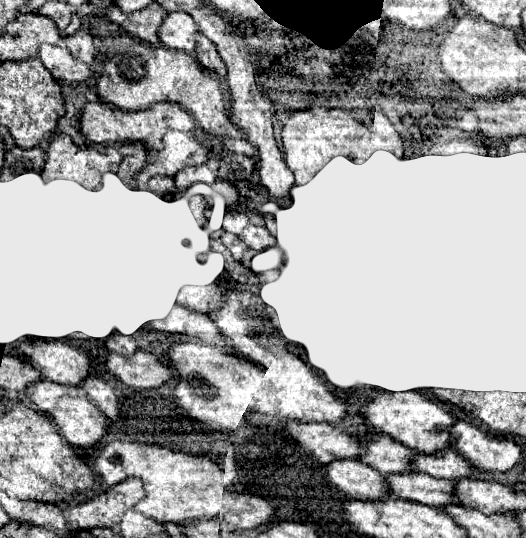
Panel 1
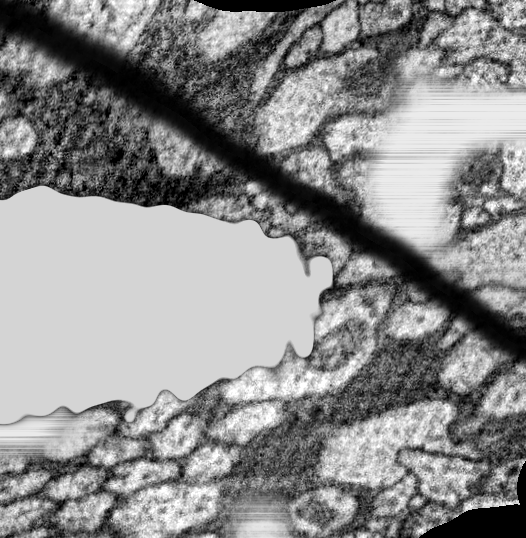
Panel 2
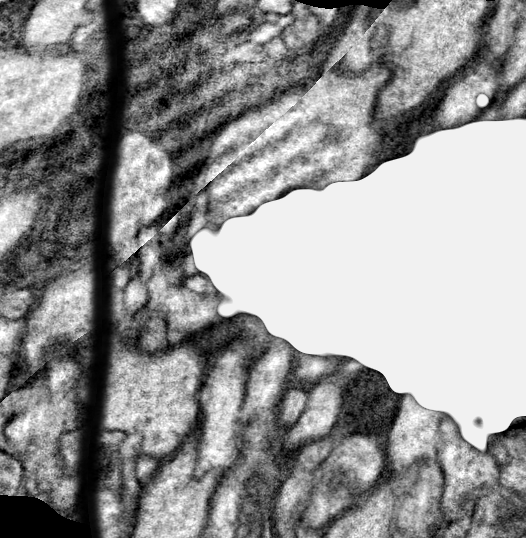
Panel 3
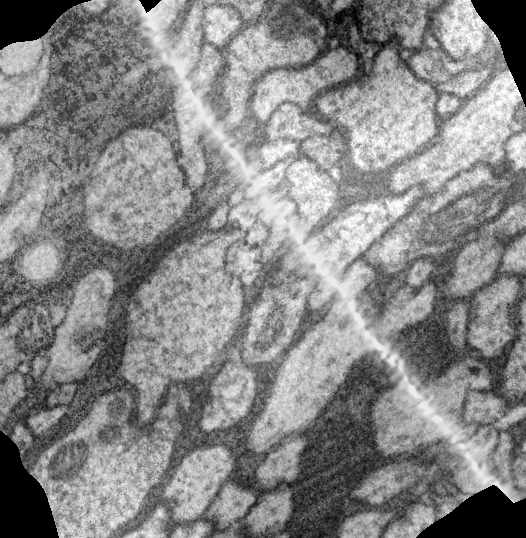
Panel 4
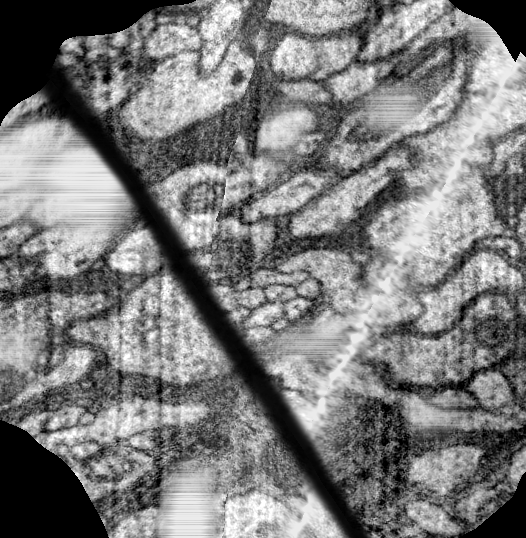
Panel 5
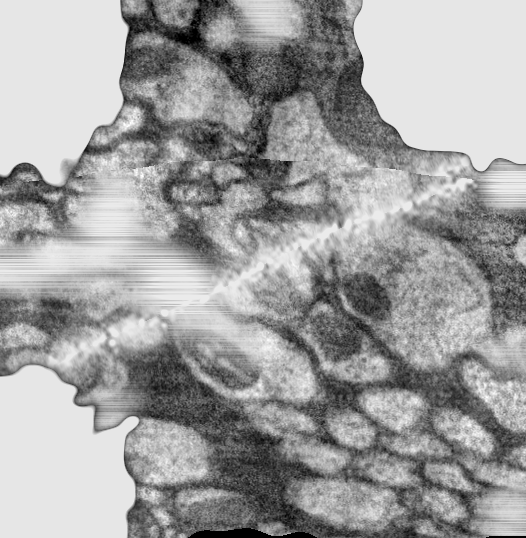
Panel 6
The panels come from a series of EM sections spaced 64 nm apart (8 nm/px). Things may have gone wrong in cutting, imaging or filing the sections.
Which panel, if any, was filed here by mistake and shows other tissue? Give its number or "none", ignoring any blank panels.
none

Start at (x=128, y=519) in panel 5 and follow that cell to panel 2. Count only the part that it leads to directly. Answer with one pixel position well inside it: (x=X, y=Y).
(x=14, y=137)

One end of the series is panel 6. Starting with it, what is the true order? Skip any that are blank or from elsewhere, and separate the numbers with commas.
6, 3, 2, 5, 1, 4

